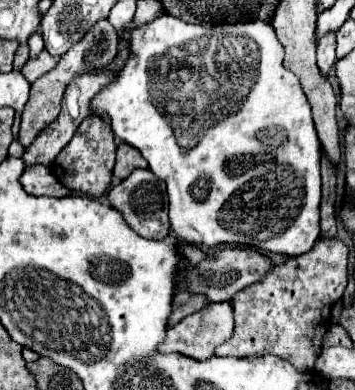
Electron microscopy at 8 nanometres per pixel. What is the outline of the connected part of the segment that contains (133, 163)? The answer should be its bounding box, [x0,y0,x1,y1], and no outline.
[114,142,148,180]

